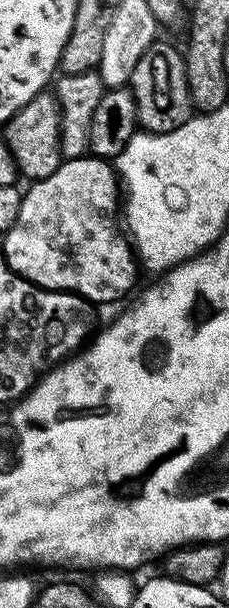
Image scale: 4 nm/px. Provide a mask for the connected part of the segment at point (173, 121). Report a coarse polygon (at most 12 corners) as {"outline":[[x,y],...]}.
{"outline":[[183,55],[140,56],[128,89],[138,125],[172,132],[192,117]]}

